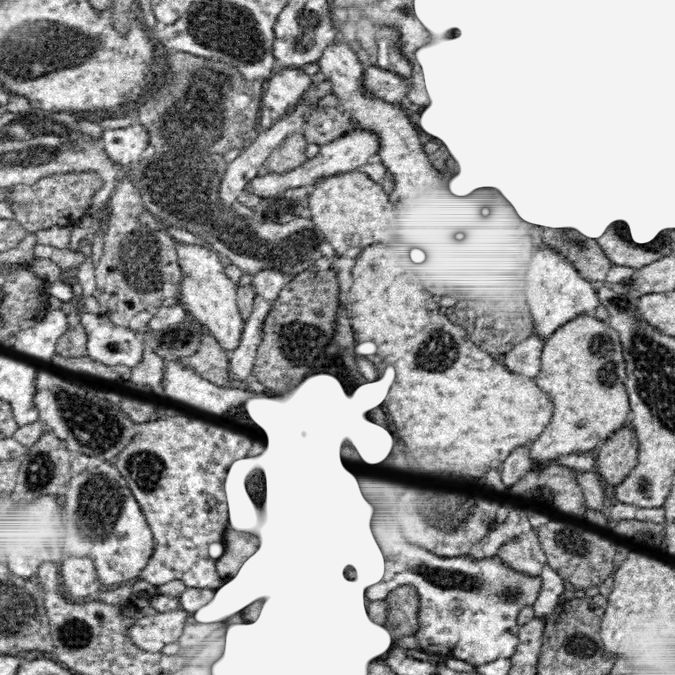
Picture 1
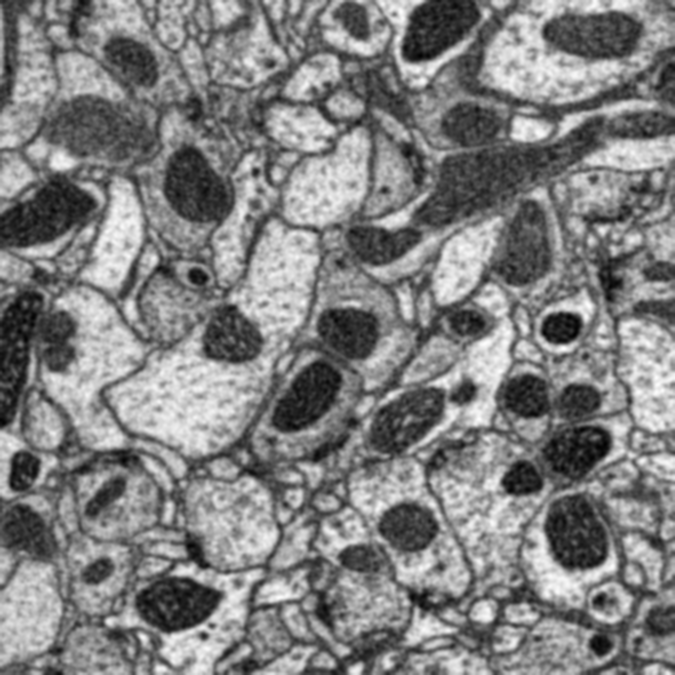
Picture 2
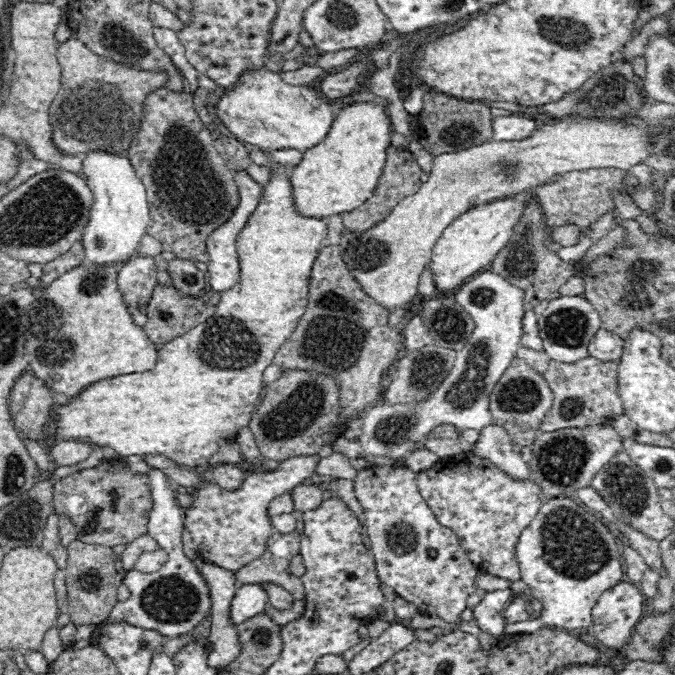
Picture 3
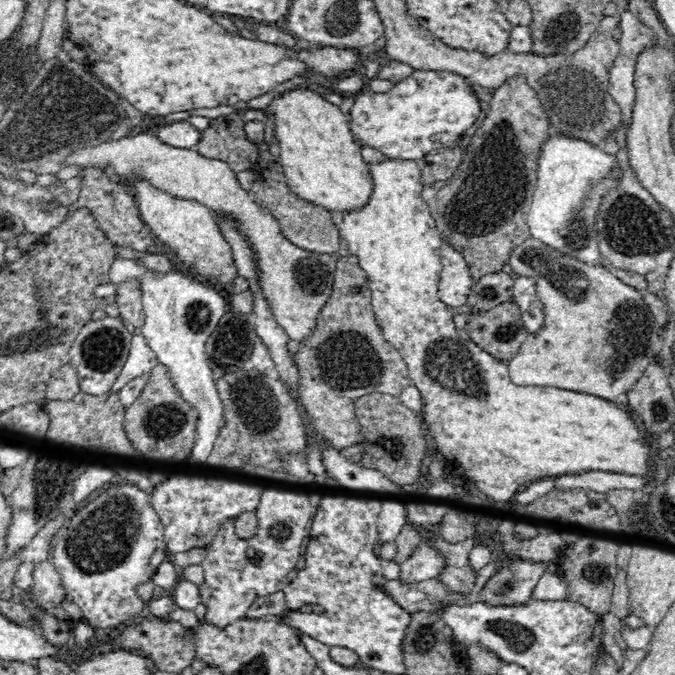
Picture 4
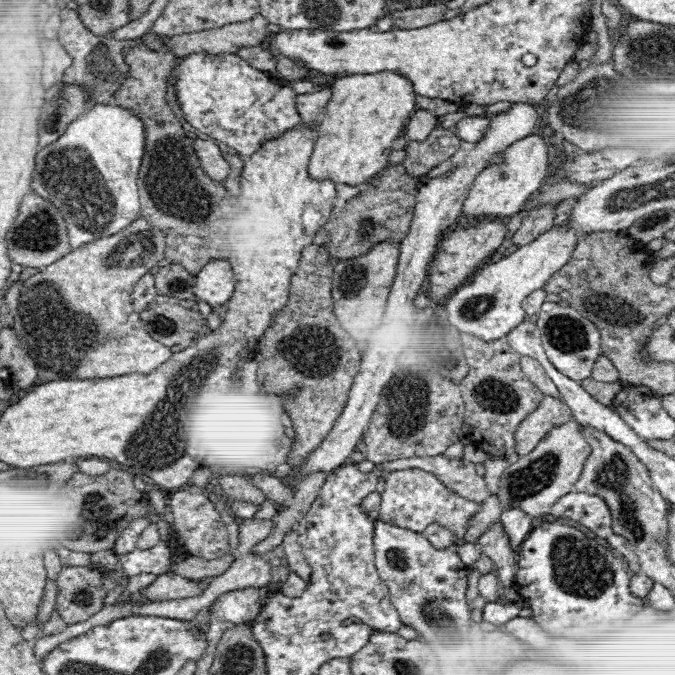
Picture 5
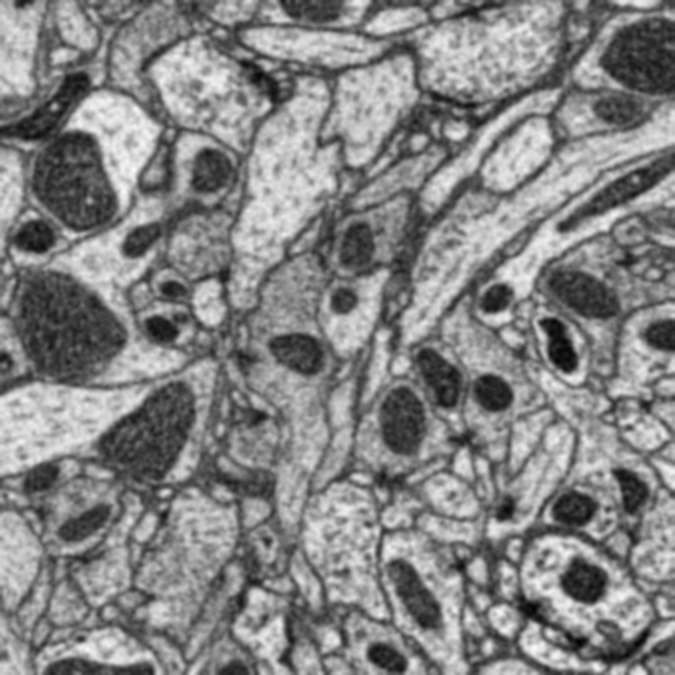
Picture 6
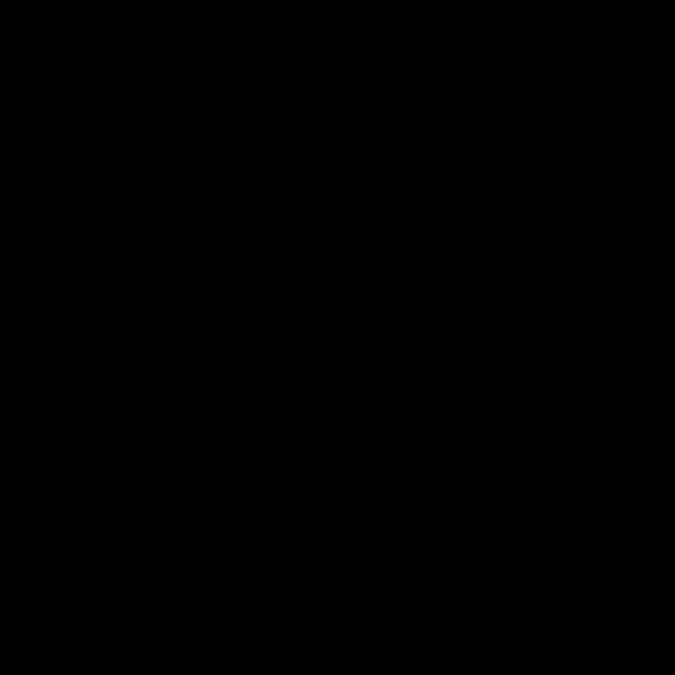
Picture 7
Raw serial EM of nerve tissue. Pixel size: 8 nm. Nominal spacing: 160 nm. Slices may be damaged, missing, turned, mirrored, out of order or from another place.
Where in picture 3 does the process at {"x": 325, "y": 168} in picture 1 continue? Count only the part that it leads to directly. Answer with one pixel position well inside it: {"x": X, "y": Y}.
{"x": 261, "y": 109}

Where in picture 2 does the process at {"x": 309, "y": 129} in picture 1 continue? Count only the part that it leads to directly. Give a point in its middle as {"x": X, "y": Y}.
{"x": 343, "y": 104}

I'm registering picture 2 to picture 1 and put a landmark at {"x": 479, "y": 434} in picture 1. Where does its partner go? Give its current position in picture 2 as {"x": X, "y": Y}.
{"x": 188, "y": 414}

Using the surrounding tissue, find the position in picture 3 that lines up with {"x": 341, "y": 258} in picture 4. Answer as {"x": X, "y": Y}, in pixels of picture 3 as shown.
{"x": 331, "y": 248}

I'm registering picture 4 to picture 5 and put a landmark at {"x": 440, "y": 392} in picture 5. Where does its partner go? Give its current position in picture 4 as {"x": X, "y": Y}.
{"x": 230, "y": 410}

